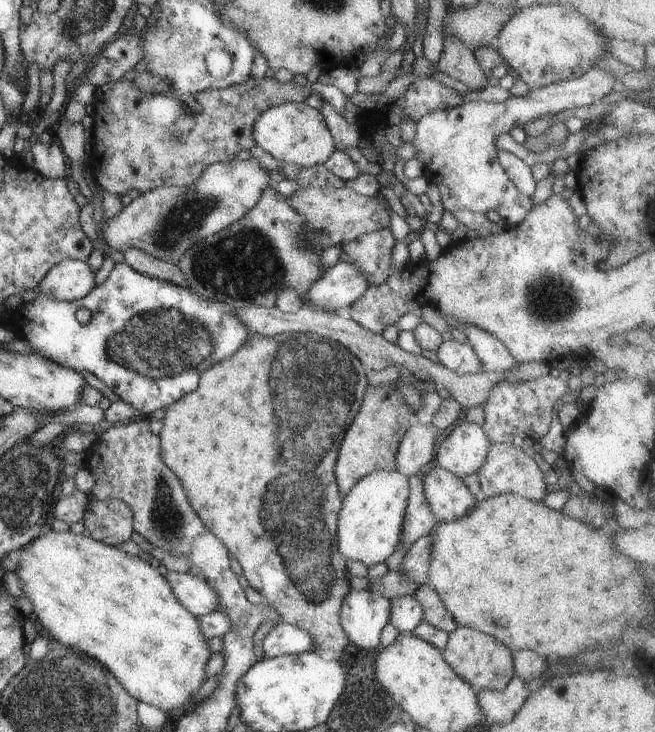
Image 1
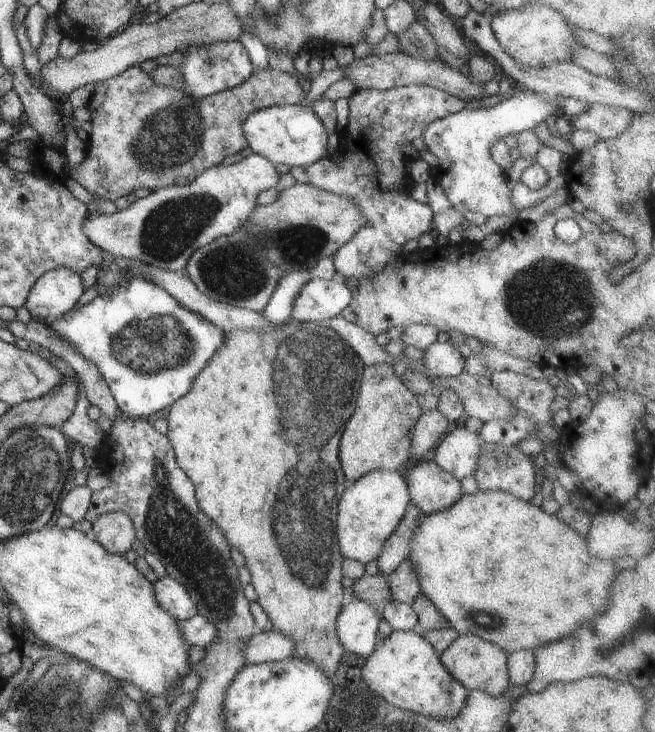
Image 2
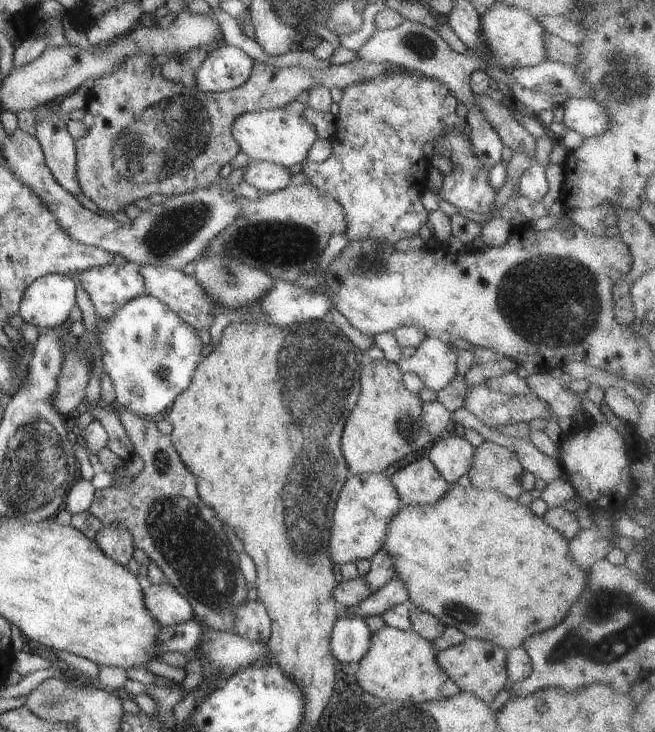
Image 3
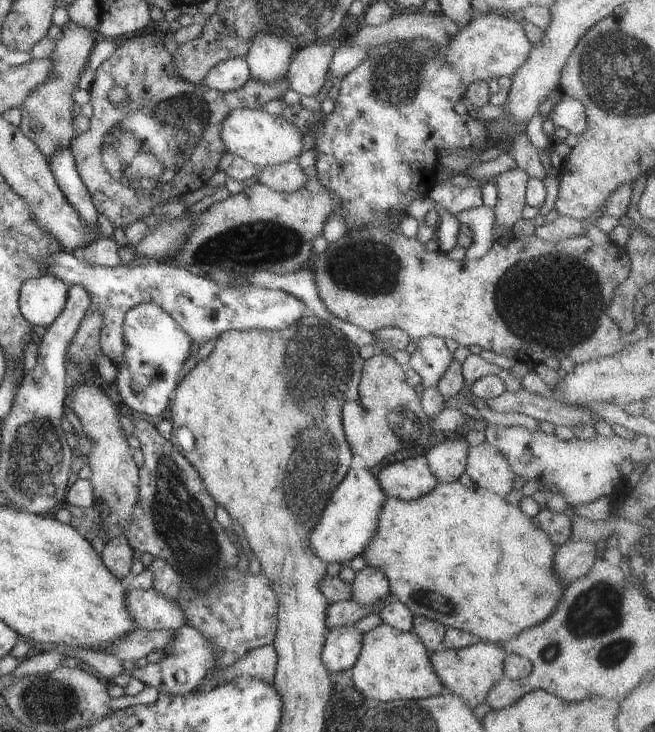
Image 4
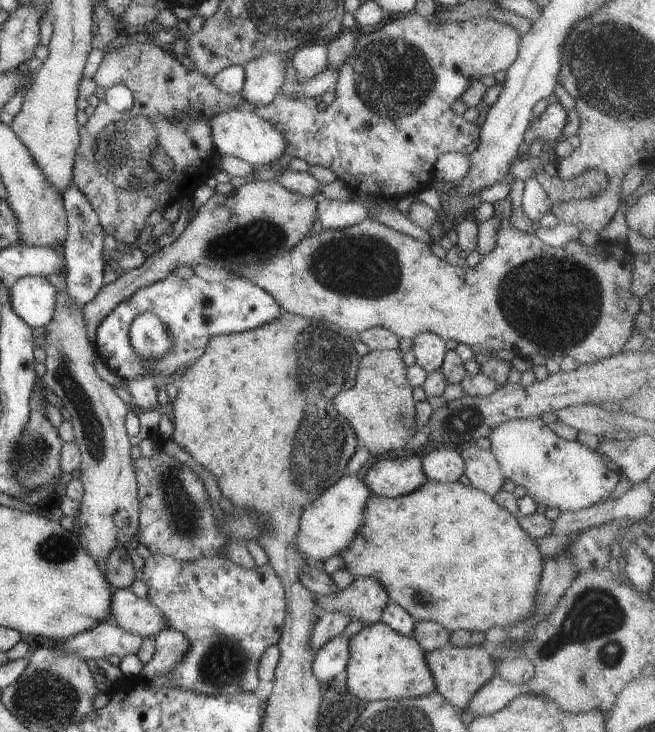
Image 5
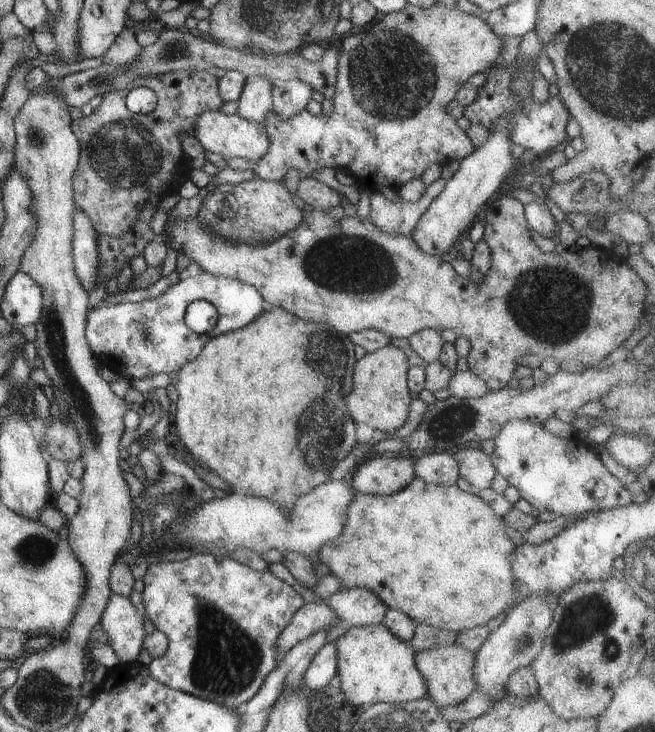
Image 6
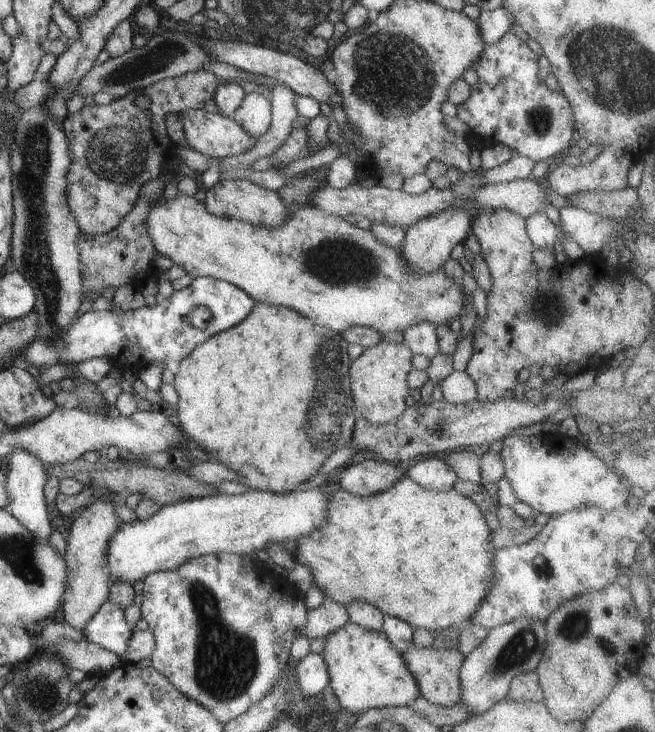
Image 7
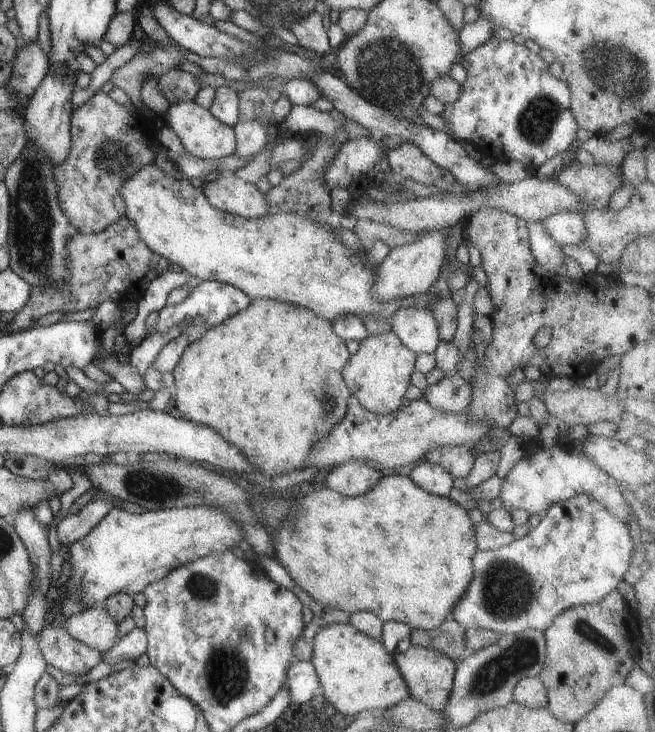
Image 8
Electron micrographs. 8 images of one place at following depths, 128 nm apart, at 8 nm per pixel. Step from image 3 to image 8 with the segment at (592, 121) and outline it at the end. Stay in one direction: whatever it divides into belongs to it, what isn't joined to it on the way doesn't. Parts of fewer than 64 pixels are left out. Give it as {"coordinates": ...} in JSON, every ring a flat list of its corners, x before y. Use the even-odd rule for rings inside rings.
{"coordinates":[[491,37,481,46,465,52,459,63,467,73,461,84,461,94,453,103,445,104,439,114,448,136,470,143,481,153,521,162,532,172,546,160,576,145,578,128,569,109,569,88,562,77,557,79,549,74,549,65,538,54,529,52,524,45,515,44,513,40]]}

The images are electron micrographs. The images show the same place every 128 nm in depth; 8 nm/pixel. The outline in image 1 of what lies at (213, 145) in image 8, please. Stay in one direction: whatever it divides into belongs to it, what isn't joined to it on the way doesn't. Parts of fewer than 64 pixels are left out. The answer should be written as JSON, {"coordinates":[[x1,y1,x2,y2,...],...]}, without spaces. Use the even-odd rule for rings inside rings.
{"coordinates":[[286,102,264,110,255,119,251,136,275,160,301,168,323,164,336,150,323,115,305,103]]}

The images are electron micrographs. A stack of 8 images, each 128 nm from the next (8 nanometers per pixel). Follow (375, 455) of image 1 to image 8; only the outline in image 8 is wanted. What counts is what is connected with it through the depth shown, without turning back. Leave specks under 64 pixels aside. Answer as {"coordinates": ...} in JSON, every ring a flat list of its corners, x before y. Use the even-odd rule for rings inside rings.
{"coordinates":[[392,331,376,336,367,336,358,342,355,354,350,354,341,370,341,377,350,392,351,398,359,406,372,414,385,415,395,412,414,372,416,355,399,342]]}

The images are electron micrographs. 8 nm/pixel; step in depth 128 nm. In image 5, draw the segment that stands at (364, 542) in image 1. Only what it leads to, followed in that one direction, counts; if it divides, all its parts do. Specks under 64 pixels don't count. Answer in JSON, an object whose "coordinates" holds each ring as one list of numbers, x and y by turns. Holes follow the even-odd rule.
{"coordinates":[[348,474,338,479,332,486,329,486,324,492,307,504,301,520,299,520,299,530,295,536,295,548,297,552,306,560,311,562,322,561,335,556,347,548,347,544,353,540,355,532,363,524,363,510,365,502,371,496,369,486,365,480,359,479,357,474]]}

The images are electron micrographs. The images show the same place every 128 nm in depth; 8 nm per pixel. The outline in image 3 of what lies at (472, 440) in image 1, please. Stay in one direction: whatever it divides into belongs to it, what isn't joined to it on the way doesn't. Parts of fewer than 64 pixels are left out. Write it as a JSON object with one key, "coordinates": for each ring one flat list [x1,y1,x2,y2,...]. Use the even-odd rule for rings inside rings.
{"coordinates":[[461,432,455,436,438,438,430,445,427,459,443,476,443,480,454,484,461,476,468,475,474,447,465,440]]}

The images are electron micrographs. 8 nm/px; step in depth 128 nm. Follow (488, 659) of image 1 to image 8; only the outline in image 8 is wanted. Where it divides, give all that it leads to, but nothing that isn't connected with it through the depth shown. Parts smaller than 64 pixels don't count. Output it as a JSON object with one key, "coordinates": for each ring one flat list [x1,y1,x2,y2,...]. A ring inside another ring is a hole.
{"coordinates":[[422,647,407,648,403,653,395,654,393,661,409,690,409,697,423,702,431,710,442,711,449,700,452,690,456,662,441,652]]}

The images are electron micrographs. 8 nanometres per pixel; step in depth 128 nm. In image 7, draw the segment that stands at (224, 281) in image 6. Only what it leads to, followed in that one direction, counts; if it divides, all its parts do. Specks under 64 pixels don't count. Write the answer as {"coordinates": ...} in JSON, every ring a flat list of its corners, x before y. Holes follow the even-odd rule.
{"coordinates":[[207,276,195,277,191,280,191,284,173,292,168,298,159,297,154,306,123,310,121,314,113,310,85,312,69,324,69,328,65,330,65,334,61,334,61,338,47,342,41,336,36,337,29,344,29,348,25,348,25,352,22,352,11,365,22,368,29,365,36,368,45,365,47,368,61,362,77,365,94,357,106,357,120,372,127,370,135,373,138,368,144,368,154,362,161,364,163,369,173,368,197,344,241,322,255,304,249,294,233,284],[197,304,209,308,211,312,211,320,203,330,197,330,187,322,187,314]]}

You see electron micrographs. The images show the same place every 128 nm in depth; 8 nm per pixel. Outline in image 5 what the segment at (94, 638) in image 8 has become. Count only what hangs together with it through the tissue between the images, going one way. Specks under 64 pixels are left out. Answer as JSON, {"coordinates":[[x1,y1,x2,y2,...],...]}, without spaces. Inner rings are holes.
{"coordinates":[[129,587,115,590,111,594,111,621,119,628,139,634,141,638,155,636,167,627,163,614,147,598,139,598]]}

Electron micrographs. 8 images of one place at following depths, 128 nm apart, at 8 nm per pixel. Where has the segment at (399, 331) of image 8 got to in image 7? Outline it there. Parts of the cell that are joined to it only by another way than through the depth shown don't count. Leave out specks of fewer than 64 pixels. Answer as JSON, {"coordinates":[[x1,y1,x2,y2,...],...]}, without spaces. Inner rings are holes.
{"coordinates":[[429,322,411,324,402,333,402,342,412,355,424,355,431,359,439,353,435,328]]}

